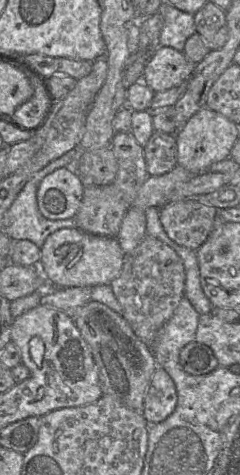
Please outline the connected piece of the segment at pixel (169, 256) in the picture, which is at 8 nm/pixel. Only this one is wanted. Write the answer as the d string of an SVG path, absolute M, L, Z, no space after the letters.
M146 235L138 246L125 254L122 270L110 286L122 307L122 316L136 336L151 346L162 326L172 317L185 294L182 259L170 246Z

